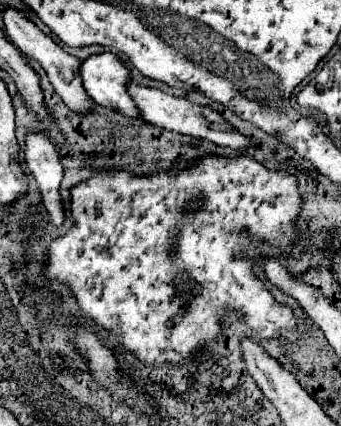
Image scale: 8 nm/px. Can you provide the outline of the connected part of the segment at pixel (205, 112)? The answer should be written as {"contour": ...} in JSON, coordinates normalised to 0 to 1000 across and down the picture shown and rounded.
{"contour":[[[387,192],[370,197],[370,211],[387,225],[393,244],[405,249],[411,272],[452,296],[469,296],[469,300],[487,300],[487,305],[504,305],[504,310],[528,310],[528,315],[551,315],[551,319],[569,319],[569,324],[598,324],[598,329],[616,329],[639,343],[669,343],[680,352],[727,343],[727,324],[710,319],[698,305],[686,305],[639,263],[628,263],[610,249],[581,249],[581,244],[551,239],[545,230],[516,230],[504,221],[481,221],[475,211],[405,202],[405,197],[387,197]]]}

